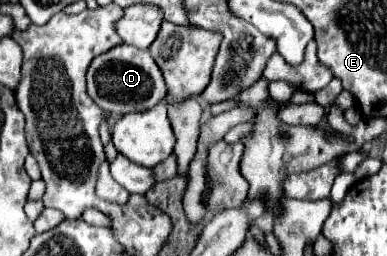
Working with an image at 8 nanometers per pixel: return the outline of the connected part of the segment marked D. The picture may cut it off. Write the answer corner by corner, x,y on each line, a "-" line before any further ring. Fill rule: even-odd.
122,43
92,59
88,69
88,95
104,111
124,115
130,111
150,109
152,105
160,103
166,95
166,85
158,65
154,63
148,51

